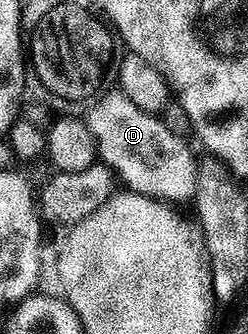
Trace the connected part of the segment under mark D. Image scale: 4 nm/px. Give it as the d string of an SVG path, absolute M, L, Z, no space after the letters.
M109 91L88 109L83 120L97 144L100 164L111 169L128 192L166 203L192 202L197 193L198 158L193 158L190 142L170 131L158 114L139 111L127 95Z

